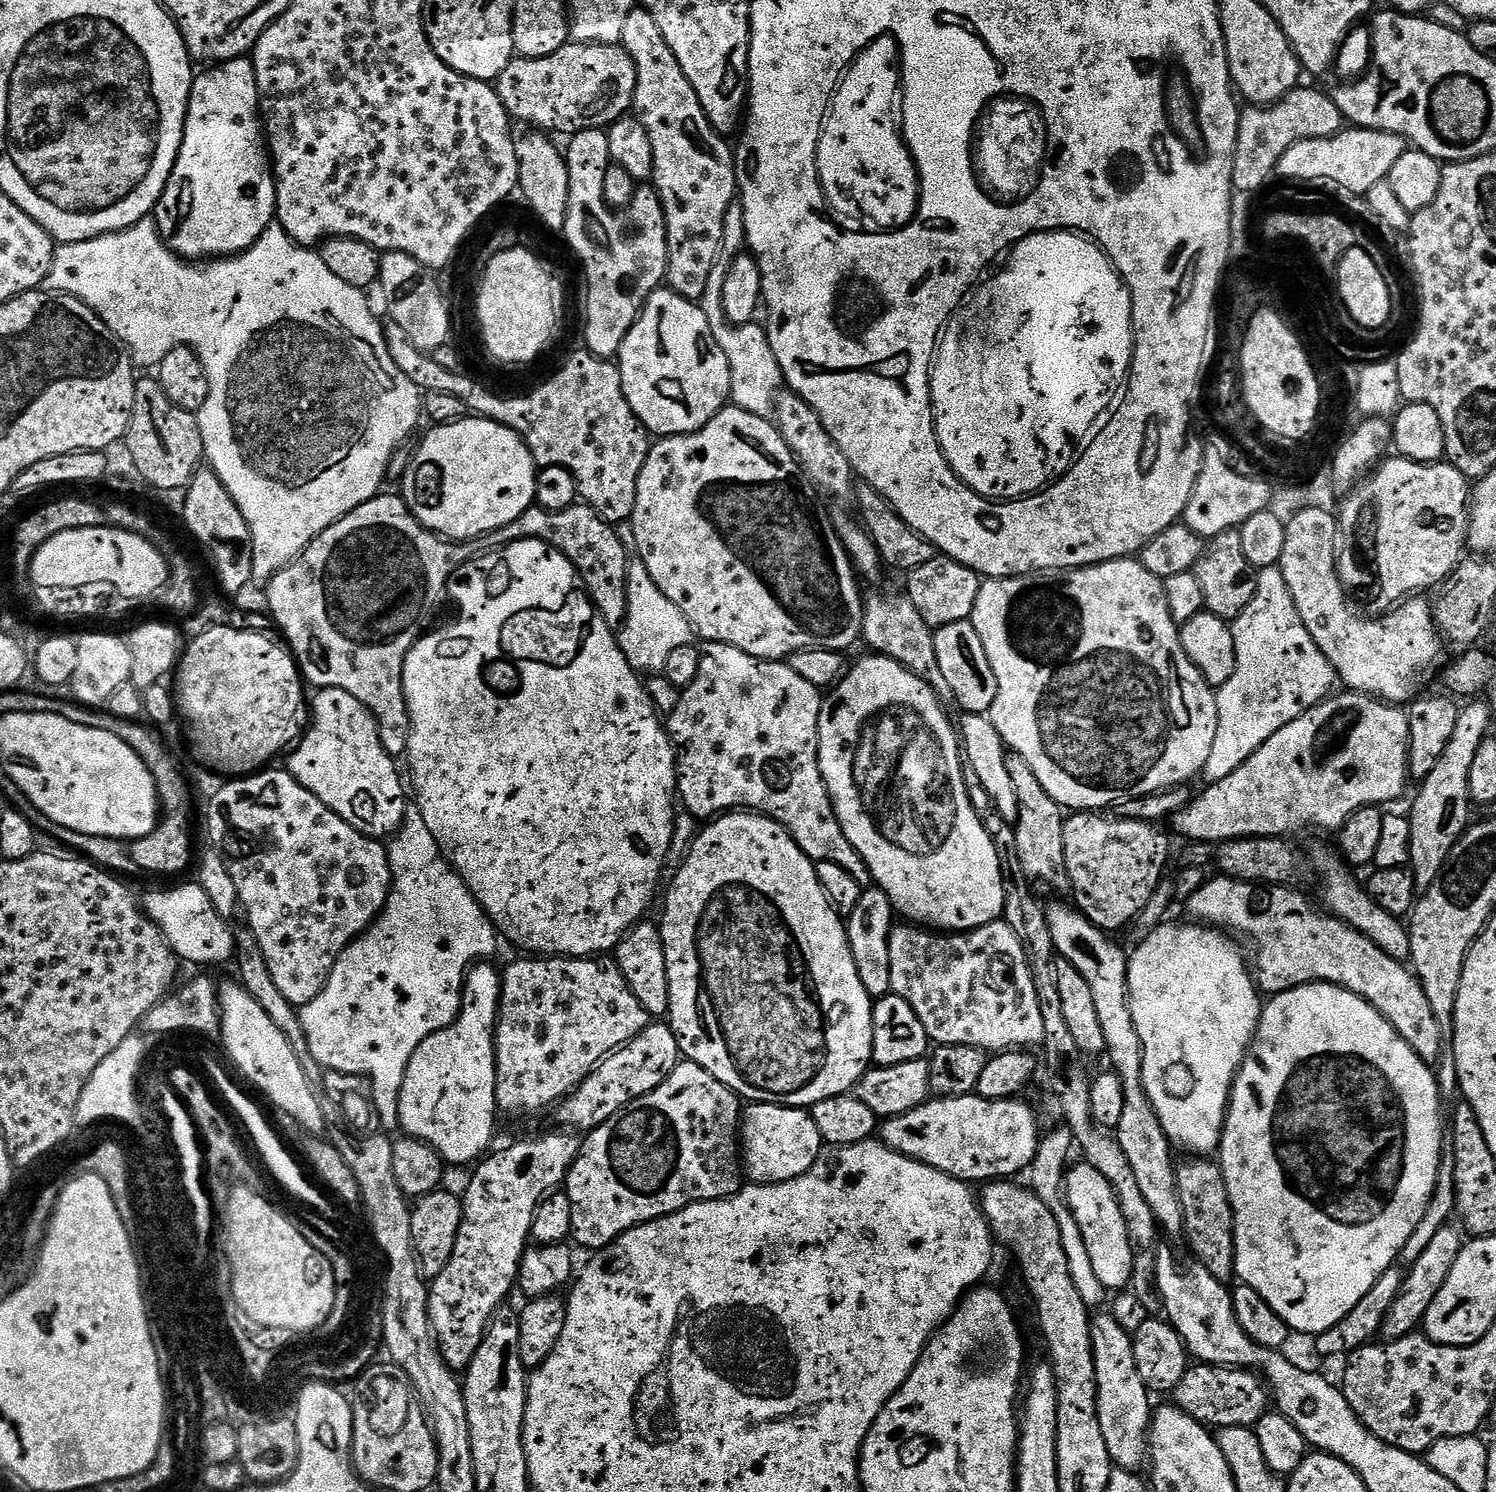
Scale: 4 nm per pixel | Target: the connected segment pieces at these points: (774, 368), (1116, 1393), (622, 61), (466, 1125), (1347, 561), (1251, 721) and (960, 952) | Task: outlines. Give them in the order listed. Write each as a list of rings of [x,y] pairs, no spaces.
[[[734,202],[730,210],[726,210],[726,222],[722,230],[722,246],[718,258],[714,262],[714,270],[710,270],[710,282],[706,282],[706,294],[699,300],[706,318],[710,322],[710,330],[722,346],[722,354],[726,354],[726,362],[730,366],[731,403],[737,408],[746,410],[763,420],[775,413],[776,401],[785,387],[784,375],[778,366],[778,358],[774,358],[774,350],[770,350],[768,333],[759,323],[732,324],[726,318],[726,310],[722,310],[722,286],[726,283],[726,274],[730,270],[730,262],[741,255],[746,248],[746,218],[744,208]]]
[[[1100,1310],[1104,1312],[1095,1313],[1092,1316],[1092,1346],[1094,1348],[1094,1374],[1096,1375],[1096,1389],[1098,1390],[1098,1426],[1102,1426],[1102,1438],[1106,1442],[1106,1450],[1110,1450],[1110,1458],[1113,1465],[1117,1469],[1125,1472],[1136,1472],[1140,1467],[1145,1467],[1146,1461],[1149,1459],[1150,1453],[1148,1450],[1148,1434],[1152,1426],[1152,1414],[1154,1411],[1154,1403],[1152,1404],[1153,1397],[1150,1395],[1150,1390],[1142,1382],[1142,1374],[1138,1374],[1138,1362],[1134,1362],[1134,1346],[1132,1345],[1132,1337],[1129,1332],[1124,1330],[1122,1326],[1118,1326],[1118,1322],[1113,1318],[1111,1311]]]
[[[572,40],[554,54],[540,59],[513,57],[494,82],[494,87],[513,121],[534,124],[544,132],[573,136],[584,129],[605,129],[631,111],[634,90],[637,89],[637,64],[620,43],[586,44]]]
[[[492,962],[477,963],[464,981],[464,997],[454,1023],[423,1040],[404,1067],[398,1101],[399,1127],[438,1150],[449,1165],[479,1161],[489,1151],[488,1143],[496,1128],[496,1015],[500,1012],[500,978],[501,973],[498,968],[496,972]]]
[[[1385,459],[1375,471],[1359,481],[1345,495],[1349,496],[1341,502],[1338,511],[1336,569],[1340,571],[1345,592],[1357,605],[1365,604],[1372,614],[1390,612],[1396,605],[1417,594],[1427,593],[1427,588],[1436,583],[1437,587],[1447,580],[1465,555],[1468,539],[1468,477],[1447,462],[1419,464],[1413,460],[1395,459]]]
[[[1279,566],[1275,568],[1261,568],[1257,571],[1254,598],[1250,598],[1250,606],[1246,606],[1246,610],[1242,610],[1242,614],[1238,614],[1238,618],[1231,621],[1231,626],[1234,634],[1236,665],[1234,666],[1234,674],[1230,678],[1230,682],[1223,684],[1216,692],[1218,734],[1214,734],[1214,746],[1210,750],[1210,758],[1206,758],[1206,766],[1202,773],[1203,779],[1206,778],[1205,781],[1208,784],[1222,782],[1222,778],[1226,778],[1229,774],[1234,774],[1234,770],[1238,770],[1238,766],[1242,766],[1242,762],[1246,762],[1246,758],[1250,758],[1250,754],[1254,754],[1254,750],[1258,750],[1267,740],[1274,738],[1274,734],[1278,734],[1278,730],[1282,730],[1282,726],[1294,722],[1294,718],[1306,714],[1306,710],[1310,710],[1316,704],[1321,704],[1329,693],[1333,691],[1332,683],[1335,685],[1338,680],[1335,670],[1333,670],[1326,658],[1326,654],[1322,654],[1322,650],[1318,650],[1314,638],[1310,638],[1310,630],[1306,630],[1306,622],[1302,622],[1302,614],[1298,614],[1298,606],[1294,606],[1294,597],[1290,594],[1290,586],[1286,586],[1286,578],[1282,576],[1282,570]]]
[[[1003,919],[970,932],[941,934],[904,922],[890,934],[890,982],[892,992],[901,996],[918,1014],[933,1045],[957,1044],[982,1048],[989,1054],[1009,1050],[1032,1050],[1043,1045],[1042,1006],[1034,986],[1028,956],[1014,930]]]

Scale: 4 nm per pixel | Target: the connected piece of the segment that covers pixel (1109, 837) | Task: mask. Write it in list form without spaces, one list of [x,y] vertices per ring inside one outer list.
[[[1080,810],[1065,819],[1064,849],[1066,870],[1072,883],[1070,892],[1076,895],[1075,907],[1091,924],[1109,934],[1116,934],[1131,920],[1133,923],[1150,902],[1157,886],[1165,879],[1164,867],[1168,864],[1169,833],[1159,832],[1158,829],[1156,824],[1148,824],[1144,820],[1121,820],[1115,814],[1101,814],[1096,810]]]

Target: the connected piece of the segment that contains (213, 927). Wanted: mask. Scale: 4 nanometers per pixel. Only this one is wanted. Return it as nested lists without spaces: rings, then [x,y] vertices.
[[[195,882],[180,884],[177,888],[164,888],[161,892],[148,892],[142,896],[142,910],[158,926],[160,933],[164,935],[164,940],[172,948],[177,958],[184,960],[188,964],[224,964],[233,959],[236,954],[236,932],[231,929],[225,917],[210,906],[210,898],[206,898],[206,890]]]

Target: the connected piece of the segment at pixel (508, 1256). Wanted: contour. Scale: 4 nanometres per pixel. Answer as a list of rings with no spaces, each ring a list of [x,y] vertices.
[[[556,1131],[560,1132],[548,1132],[533,1140],[520,1140],[501,1152],[493,1151],[475,1165],[476,1173],[468,1189],[462,1192],[464,1217],[454,1242],[454,1254],[444,1269],[431,1277],[428,1290],[428,1321],[432,1324],[432,1334],[436,1337],[440,1357],[453,1370],[467,1369],[468,1363],[474,1358],[488,1328],[488,1321],[496,1309],[505,1303],[504,1295],[517,1283],[520,1262],[530,1244],[536,1207],[547,1193],[557,1191],[567,1181],[568,1171],[580,1153],[582,1140],[575,1131]]]

